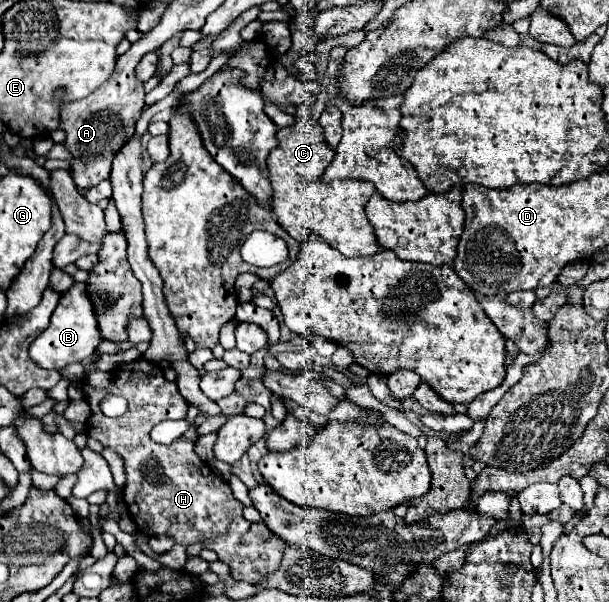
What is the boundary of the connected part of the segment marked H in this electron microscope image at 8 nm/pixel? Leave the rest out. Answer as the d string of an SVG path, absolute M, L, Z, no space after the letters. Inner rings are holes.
M139 357L131 363L119 365L111 373L109 387L97 389L83 385L83 397L91 407L87 433L101 445L113 447L125 459L127 485L123 487L123 501L127 503L129 515L141 533L147 537L169 535L181 545L205 541L207 549L215 551L219 561L229 565L235 581L257 583L263 575L279 569L279 561L287 543L275 537L263 523L245 521L243 507L233 497L231 487L219 479L193 451L195 441L199 439L195 425L191 425L171 445L159 445L151 441L149 431L159 421L185 419L187 415L187 401L181 397L177 385L167 381L161 373L163 371L159 365ZM109 393L121 395L129 401L129 409L123 417L109 419L101 413L99 401Z

